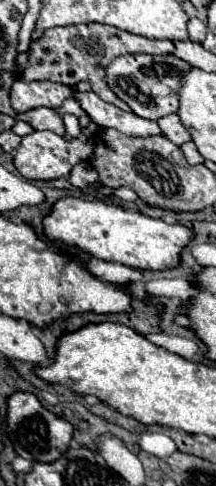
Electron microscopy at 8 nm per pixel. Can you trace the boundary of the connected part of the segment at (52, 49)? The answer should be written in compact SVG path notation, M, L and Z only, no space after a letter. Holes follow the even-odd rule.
M85 23L85 25L67 25L67 27L51 27L45 29L43 35L29 45L29 61L27 67L21 71L23 81L55 81L63 85L77 85L81 81L89 81L91 89L107 103L117 105L123 111L131 111L127 103L123 103L105 83L105 67L119 55L127 53L151 53L151 55L165 55L173 51L171 41L153 41L145 39L109 25L101 23ZM99 67L99 79L93 79L93 71Z

